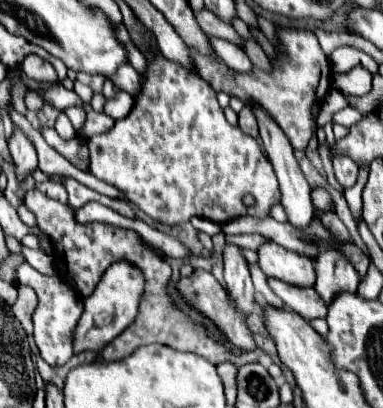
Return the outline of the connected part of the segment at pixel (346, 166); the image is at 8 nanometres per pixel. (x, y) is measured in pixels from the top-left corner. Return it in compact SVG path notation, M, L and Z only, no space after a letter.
M336 154L334 156L334 172L336 172L336 178L342 184L342 188L350 188L350 186L356 184L358 164L354 160L350 160L348 156Z

